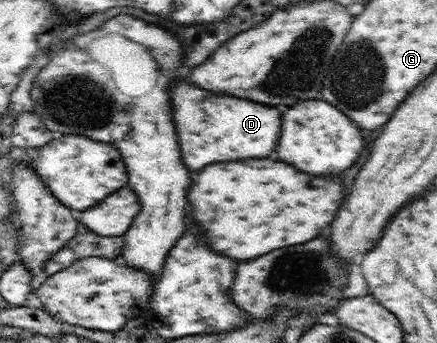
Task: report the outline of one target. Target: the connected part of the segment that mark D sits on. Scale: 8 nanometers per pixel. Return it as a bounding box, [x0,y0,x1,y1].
[171,78,281,170]

